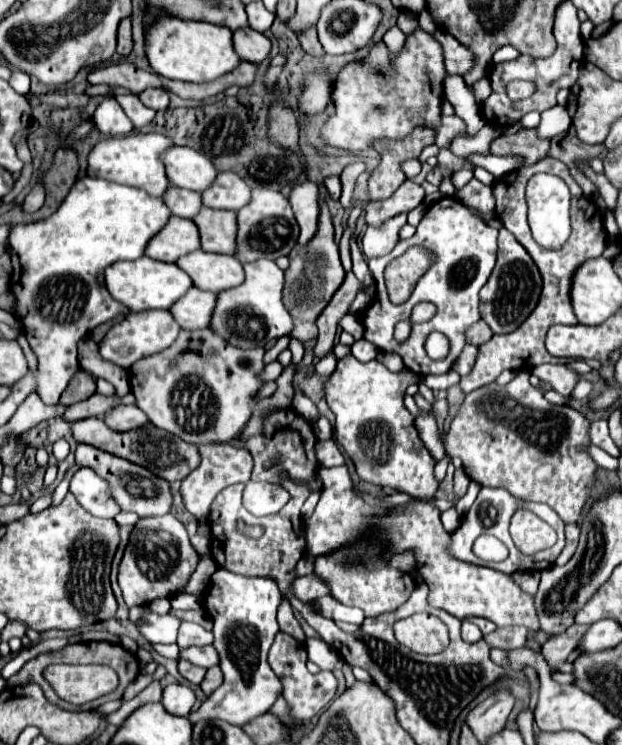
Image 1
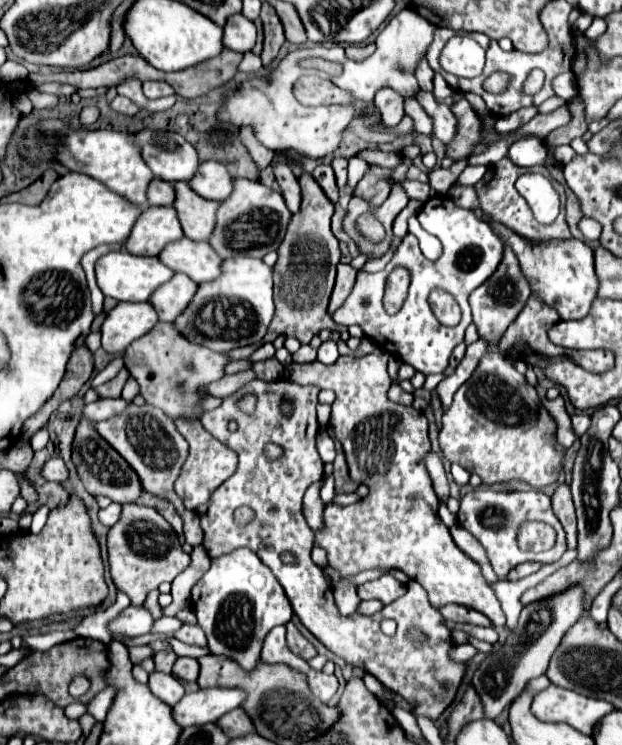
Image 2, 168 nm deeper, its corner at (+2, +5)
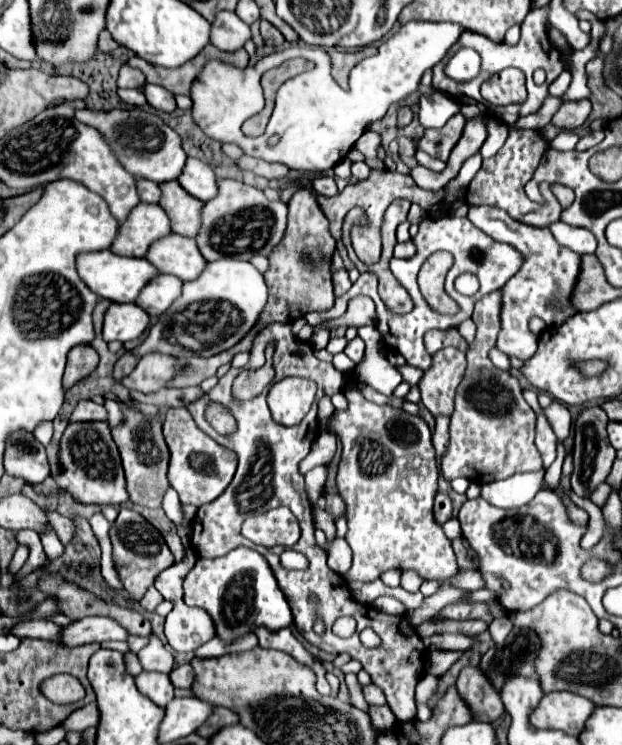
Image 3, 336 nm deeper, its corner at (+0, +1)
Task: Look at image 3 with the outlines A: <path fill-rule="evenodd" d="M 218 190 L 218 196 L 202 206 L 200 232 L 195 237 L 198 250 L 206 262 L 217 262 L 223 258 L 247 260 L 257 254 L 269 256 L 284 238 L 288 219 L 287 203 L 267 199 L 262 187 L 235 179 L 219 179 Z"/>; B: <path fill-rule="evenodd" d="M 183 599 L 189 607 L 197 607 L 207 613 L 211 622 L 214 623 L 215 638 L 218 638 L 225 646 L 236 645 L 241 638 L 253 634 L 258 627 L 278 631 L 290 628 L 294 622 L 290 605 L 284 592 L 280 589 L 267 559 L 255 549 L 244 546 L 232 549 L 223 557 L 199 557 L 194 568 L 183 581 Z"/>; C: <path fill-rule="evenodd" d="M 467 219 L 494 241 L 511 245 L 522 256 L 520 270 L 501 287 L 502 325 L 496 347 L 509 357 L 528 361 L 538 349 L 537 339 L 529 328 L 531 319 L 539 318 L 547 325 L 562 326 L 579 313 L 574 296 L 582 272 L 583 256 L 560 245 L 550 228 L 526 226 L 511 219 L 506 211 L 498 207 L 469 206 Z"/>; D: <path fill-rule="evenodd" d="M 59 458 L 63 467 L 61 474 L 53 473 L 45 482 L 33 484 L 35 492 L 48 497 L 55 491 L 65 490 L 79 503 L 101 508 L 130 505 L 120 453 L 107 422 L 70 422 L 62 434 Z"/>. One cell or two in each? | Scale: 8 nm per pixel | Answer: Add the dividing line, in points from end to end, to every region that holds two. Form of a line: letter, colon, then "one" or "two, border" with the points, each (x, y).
A: one
B: one
C: one
D: one

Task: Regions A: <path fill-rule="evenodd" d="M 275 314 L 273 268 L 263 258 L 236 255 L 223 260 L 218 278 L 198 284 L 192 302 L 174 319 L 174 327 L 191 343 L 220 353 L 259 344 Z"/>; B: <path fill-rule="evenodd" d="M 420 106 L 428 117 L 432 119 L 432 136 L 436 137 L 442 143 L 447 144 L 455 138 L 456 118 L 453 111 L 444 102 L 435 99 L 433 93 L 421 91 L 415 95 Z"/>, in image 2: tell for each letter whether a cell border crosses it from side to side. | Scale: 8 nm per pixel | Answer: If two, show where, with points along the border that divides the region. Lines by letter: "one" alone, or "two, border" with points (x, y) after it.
A: one
B: one

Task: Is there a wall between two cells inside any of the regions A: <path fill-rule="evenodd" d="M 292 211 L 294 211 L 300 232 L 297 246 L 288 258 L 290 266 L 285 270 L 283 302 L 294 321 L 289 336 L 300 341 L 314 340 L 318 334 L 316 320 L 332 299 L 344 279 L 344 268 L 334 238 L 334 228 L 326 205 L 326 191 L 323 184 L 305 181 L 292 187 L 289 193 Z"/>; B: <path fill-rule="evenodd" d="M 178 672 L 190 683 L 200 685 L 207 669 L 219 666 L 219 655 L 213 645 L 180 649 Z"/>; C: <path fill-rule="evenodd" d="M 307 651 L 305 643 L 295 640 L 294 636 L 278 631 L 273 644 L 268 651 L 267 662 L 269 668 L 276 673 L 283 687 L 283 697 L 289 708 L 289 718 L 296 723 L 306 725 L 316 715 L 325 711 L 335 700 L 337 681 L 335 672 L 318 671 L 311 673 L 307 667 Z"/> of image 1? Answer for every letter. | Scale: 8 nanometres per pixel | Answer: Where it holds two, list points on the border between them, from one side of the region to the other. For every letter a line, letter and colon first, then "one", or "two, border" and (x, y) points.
A: two, border (319, 184), (318, 203), (320, 209), (317, 230), (307, 242), (297, 245)
B: two, border (179, 659), (189, 660), (206, 669)
C: one

